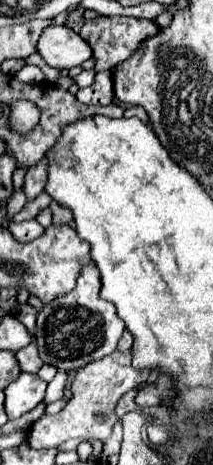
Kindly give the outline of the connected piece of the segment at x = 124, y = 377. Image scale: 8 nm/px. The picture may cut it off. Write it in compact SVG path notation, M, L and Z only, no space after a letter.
M113 351L111 355L93 361L85 367L81 367L75 373L75 379L71 383L71 399L67 401L67 405L51 417L41 417L33 423L27 439L29 445L35 449L49 449L49 447L59 447L63 445L67 439L99 439L103 441L105 437L109 437L113 425L119 421L115 417L115 405L117 401L129 391L139 387L141 383L145 383L145 379L149 377L147 371L135 371L131 365L131 353L119 353Z

